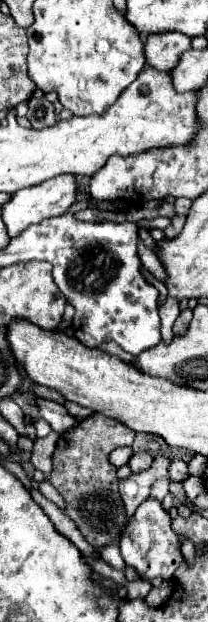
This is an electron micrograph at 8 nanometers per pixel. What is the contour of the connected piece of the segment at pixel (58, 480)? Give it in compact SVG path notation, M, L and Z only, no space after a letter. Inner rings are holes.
M94 413L88 419L80 421L68 433L60 435L56 443L56 451L52 455L54 469L50 483L66 499L64 513L72 517L72 521L78 525L84 539L92 547L102 547L108 543L116 545L122 529L126 527L126 515L122 499L118 495L116 467L108 463L108 453L116 447L132 445L134 435L136 433L120 421L112 421L102 413Z

